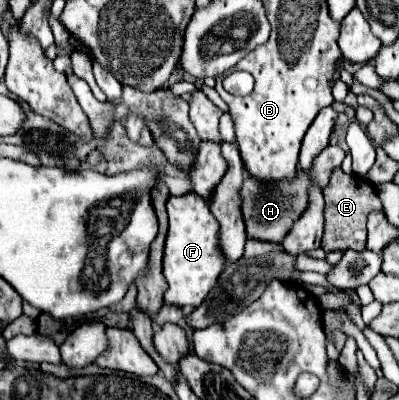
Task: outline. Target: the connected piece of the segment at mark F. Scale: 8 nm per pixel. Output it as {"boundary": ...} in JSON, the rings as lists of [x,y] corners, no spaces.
{"boundary":[[[194,192],[170,196],[166,210],[170,228],[164,248],[164,276],[170,288],[166,290],[164,300],[166,304],[176,306],[200,306],[212,286],[216,286],[216,278],[226,264],[224,254],[220,254],[220,224],[212,216],[206,200]]]}

